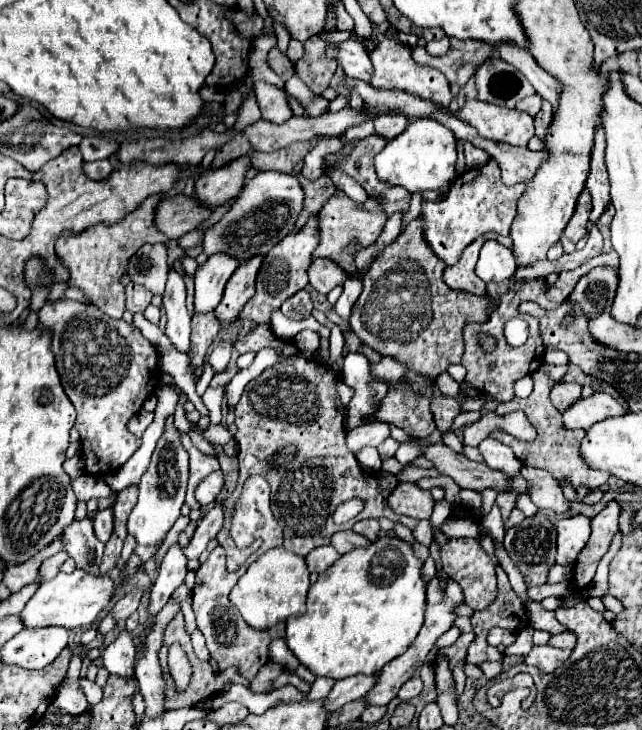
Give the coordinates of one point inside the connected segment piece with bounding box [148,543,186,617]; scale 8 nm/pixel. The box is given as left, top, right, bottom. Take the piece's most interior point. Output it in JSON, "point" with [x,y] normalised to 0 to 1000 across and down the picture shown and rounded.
{"point":[266,786]}

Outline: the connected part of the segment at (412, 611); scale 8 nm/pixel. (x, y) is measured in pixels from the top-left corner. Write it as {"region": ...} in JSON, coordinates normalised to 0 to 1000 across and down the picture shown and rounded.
{"region":[[[592,736],[573,752],[551,752],[533,760],[508,779],[480,807],[477,840],[445,848],[445,884],[467,911],[480,914],[492,927],[539,930],[548,925],[583,925],[601,908],[626,897],[648,875],[660,851],[664,799],[654,790],[657,768],[645,763],[639,747],[620,736]]]}

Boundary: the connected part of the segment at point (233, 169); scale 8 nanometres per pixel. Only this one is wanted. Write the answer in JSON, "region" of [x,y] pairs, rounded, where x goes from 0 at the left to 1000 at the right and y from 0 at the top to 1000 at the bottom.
{"region":[[[383,212],[343,232],[315,237],[302,253],[305,273],[324,286],[336,286],[352,275],[364,273],[368,264],[374,264],[374,259],[380,256],[380,242],[386,229],[389,229],[389,215]]]}

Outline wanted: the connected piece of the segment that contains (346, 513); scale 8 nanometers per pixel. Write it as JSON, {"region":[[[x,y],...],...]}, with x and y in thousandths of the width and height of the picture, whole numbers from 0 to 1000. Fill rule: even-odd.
{"region":[[[551,681],[551,684],[533,689],[533,692],[523,697],[523,703],[520,703],[520,716],[526,716],[526,719],[539,716],[539,714],[551,711],[564,697],[567,697],[567,684]]]}

